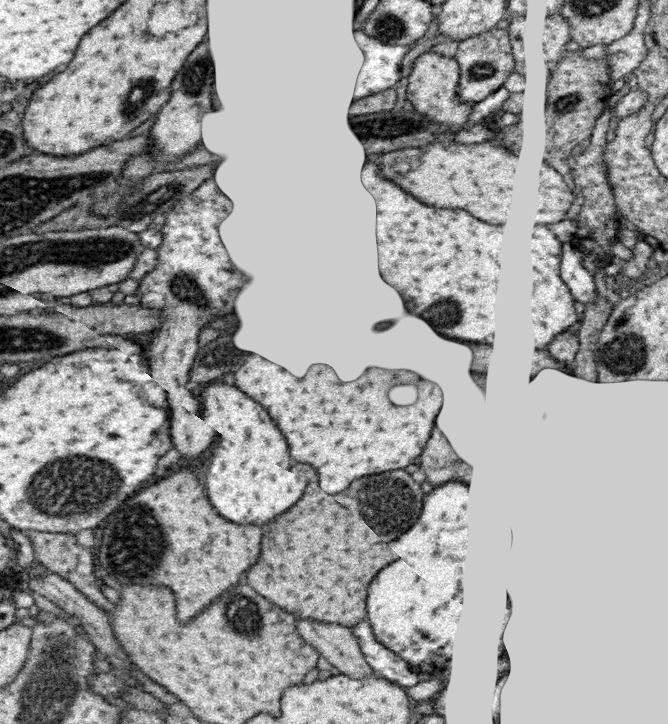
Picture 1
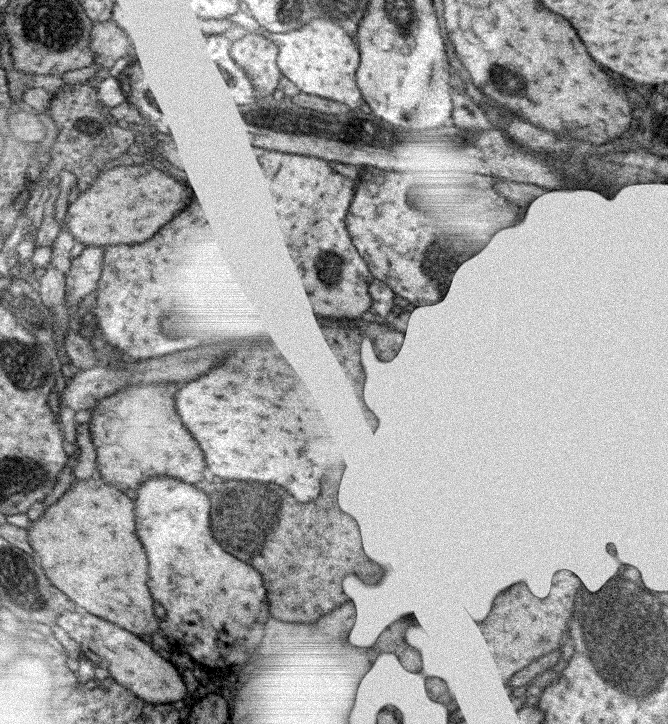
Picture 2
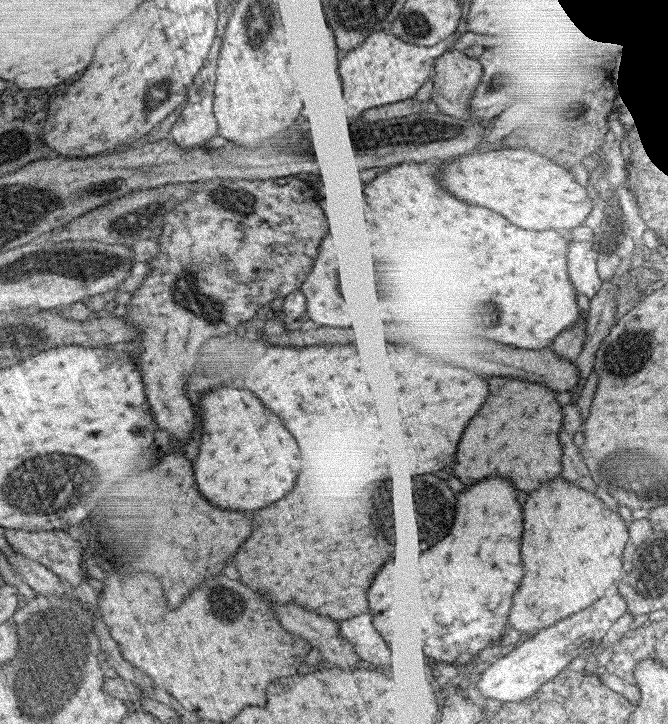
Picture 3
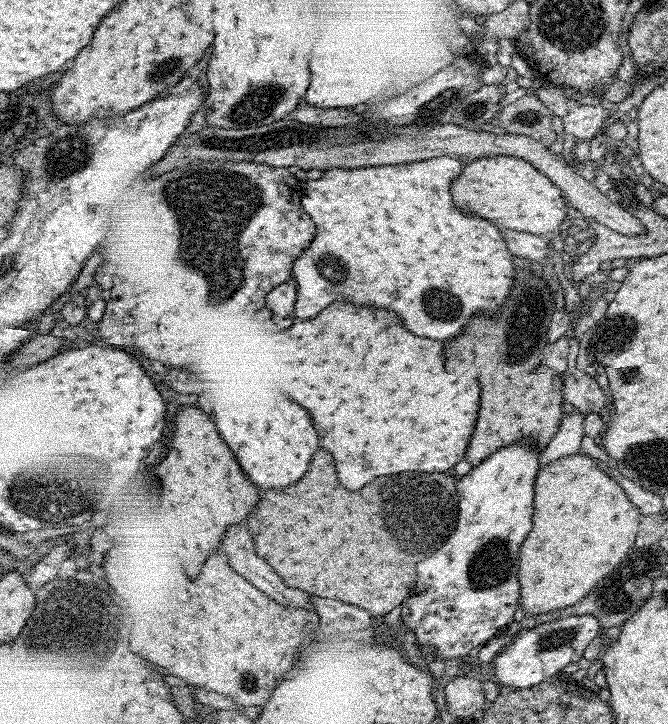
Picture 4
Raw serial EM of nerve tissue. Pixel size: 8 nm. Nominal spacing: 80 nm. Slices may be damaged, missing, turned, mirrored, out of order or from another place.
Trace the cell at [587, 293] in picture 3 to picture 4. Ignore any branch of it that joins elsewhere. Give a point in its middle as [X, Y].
[527, 246]

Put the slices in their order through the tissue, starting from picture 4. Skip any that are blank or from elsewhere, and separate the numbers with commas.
4, 2, 3, 1

